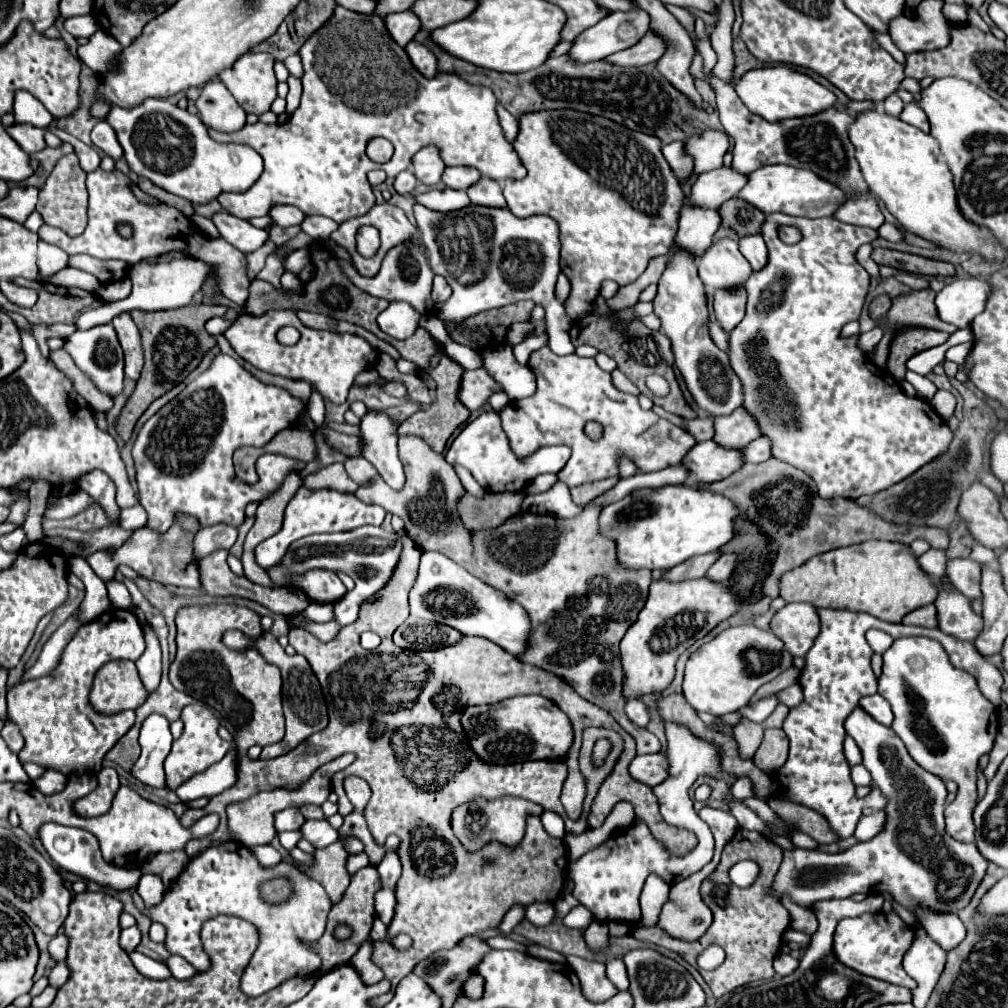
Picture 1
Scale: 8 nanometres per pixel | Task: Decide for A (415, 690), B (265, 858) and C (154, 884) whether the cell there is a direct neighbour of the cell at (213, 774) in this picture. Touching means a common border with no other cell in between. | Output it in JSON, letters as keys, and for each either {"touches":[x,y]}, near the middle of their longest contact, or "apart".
{"A":{"touches":[234,781]},"B":"apart","C":"apart"}

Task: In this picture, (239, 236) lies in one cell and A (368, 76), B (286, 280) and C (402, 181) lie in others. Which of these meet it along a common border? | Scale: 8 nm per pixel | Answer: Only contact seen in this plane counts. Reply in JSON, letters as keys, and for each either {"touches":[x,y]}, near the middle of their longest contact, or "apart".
{"A":{"touches":[234,215]},"B":"apart","C":"apart"}

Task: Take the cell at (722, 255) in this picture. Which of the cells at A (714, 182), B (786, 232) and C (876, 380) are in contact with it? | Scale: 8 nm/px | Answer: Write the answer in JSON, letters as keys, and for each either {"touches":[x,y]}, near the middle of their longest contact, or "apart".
{"A":"apart","B":"apart","C":{"touches":[748,277]}}

